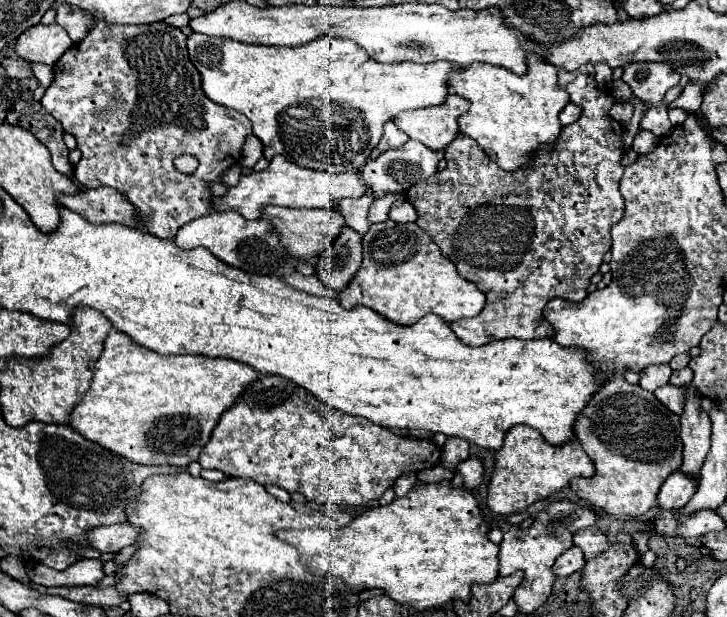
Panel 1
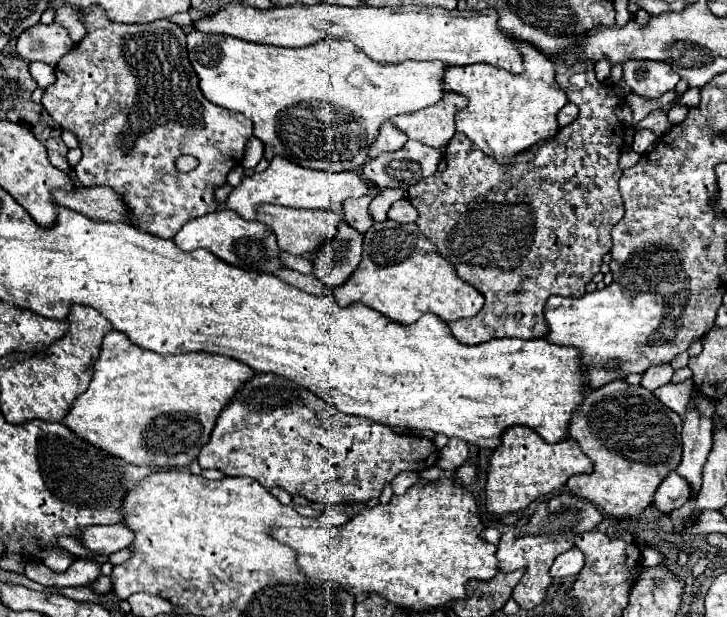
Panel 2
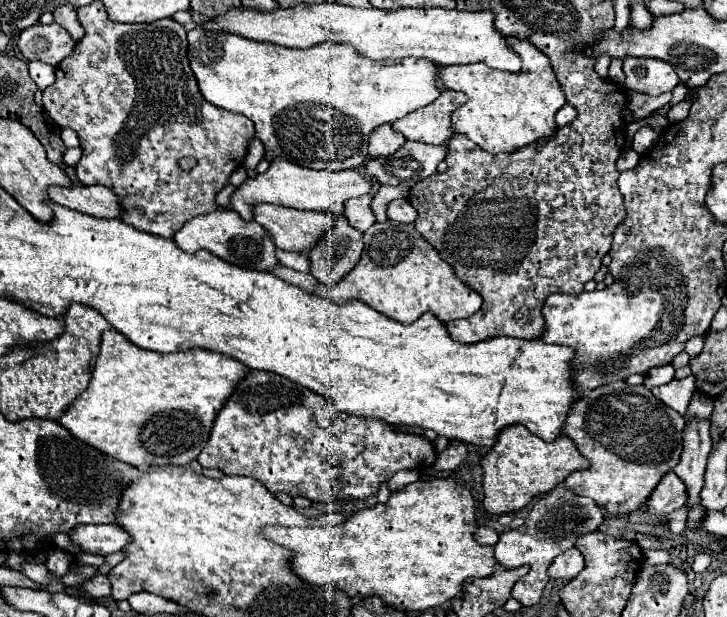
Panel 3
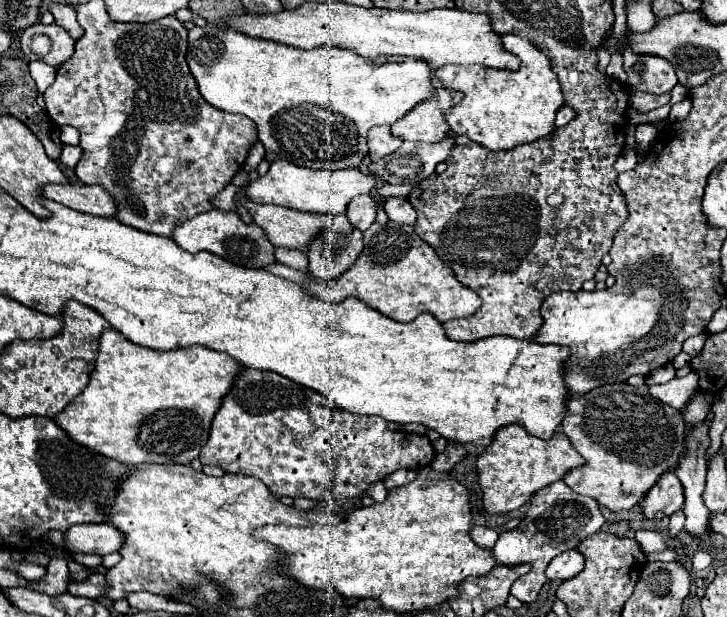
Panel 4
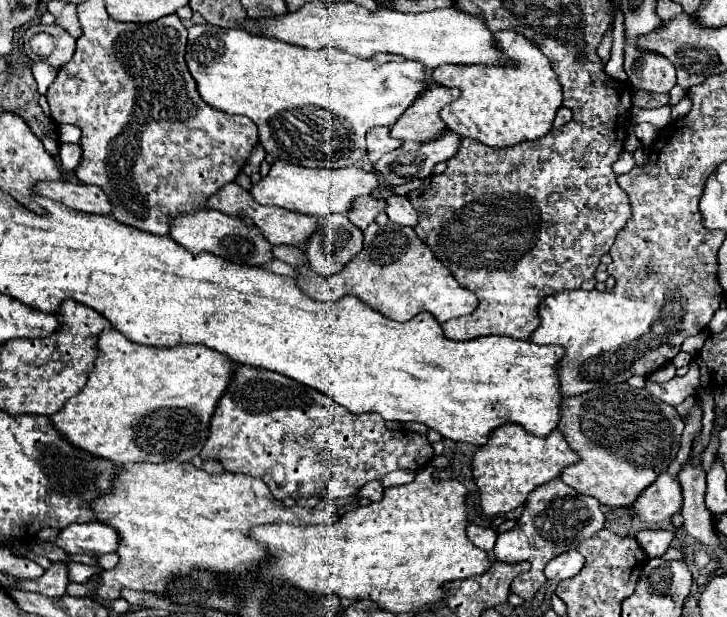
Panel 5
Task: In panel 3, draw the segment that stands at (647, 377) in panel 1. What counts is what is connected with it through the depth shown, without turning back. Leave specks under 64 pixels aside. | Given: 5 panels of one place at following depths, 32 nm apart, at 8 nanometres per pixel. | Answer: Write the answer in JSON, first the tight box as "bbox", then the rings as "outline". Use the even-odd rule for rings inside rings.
{"bbox":[644,364,674,388],"outline":[[[666,364],[666,366],[660,366],[660,368],[652,368],[652,372],[646,374],[644,376],[644,386],[646,388],[662,386],[662,384],[668,384],[672,378],[674,378],[674,366]]]}

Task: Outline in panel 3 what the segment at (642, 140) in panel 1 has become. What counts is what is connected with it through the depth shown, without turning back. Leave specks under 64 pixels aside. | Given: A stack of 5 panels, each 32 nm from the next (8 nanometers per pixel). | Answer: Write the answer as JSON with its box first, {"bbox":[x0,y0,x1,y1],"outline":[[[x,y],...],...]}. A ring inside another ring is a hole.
{"bbox":[632,126,658,154],"outline":[[[642,126],[642,128],[634,134],[634,144],[632,144],[632,148],[634,148],[638,154],[644,154],[644,152],[648,152],[648,150],[654,146],[656,138],[658,138],[658,134],[656,134],[654,128]]]}

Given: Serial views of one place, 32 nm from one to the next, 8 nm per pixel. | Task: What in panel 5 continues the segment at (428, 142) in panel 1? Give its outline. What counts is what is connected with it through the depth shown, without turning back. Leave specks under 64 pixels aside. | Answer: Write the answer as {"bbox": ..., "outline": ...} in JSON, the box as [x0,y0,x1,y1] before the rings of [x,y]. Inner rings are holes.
{"bbox":[390,86,460,142],"outline":[[[428,86],[408,106],[408,112],[404,112],[394,122],[394,126],[390,128],[390,134],[402,142],[436,138],[446,128],[442,124],[438,112],[440,112],[440,108],[444,108],[444,104],[450,104],[452,100],[456,100],[456,96],[460,96],[460,92],[456,88]]]}

